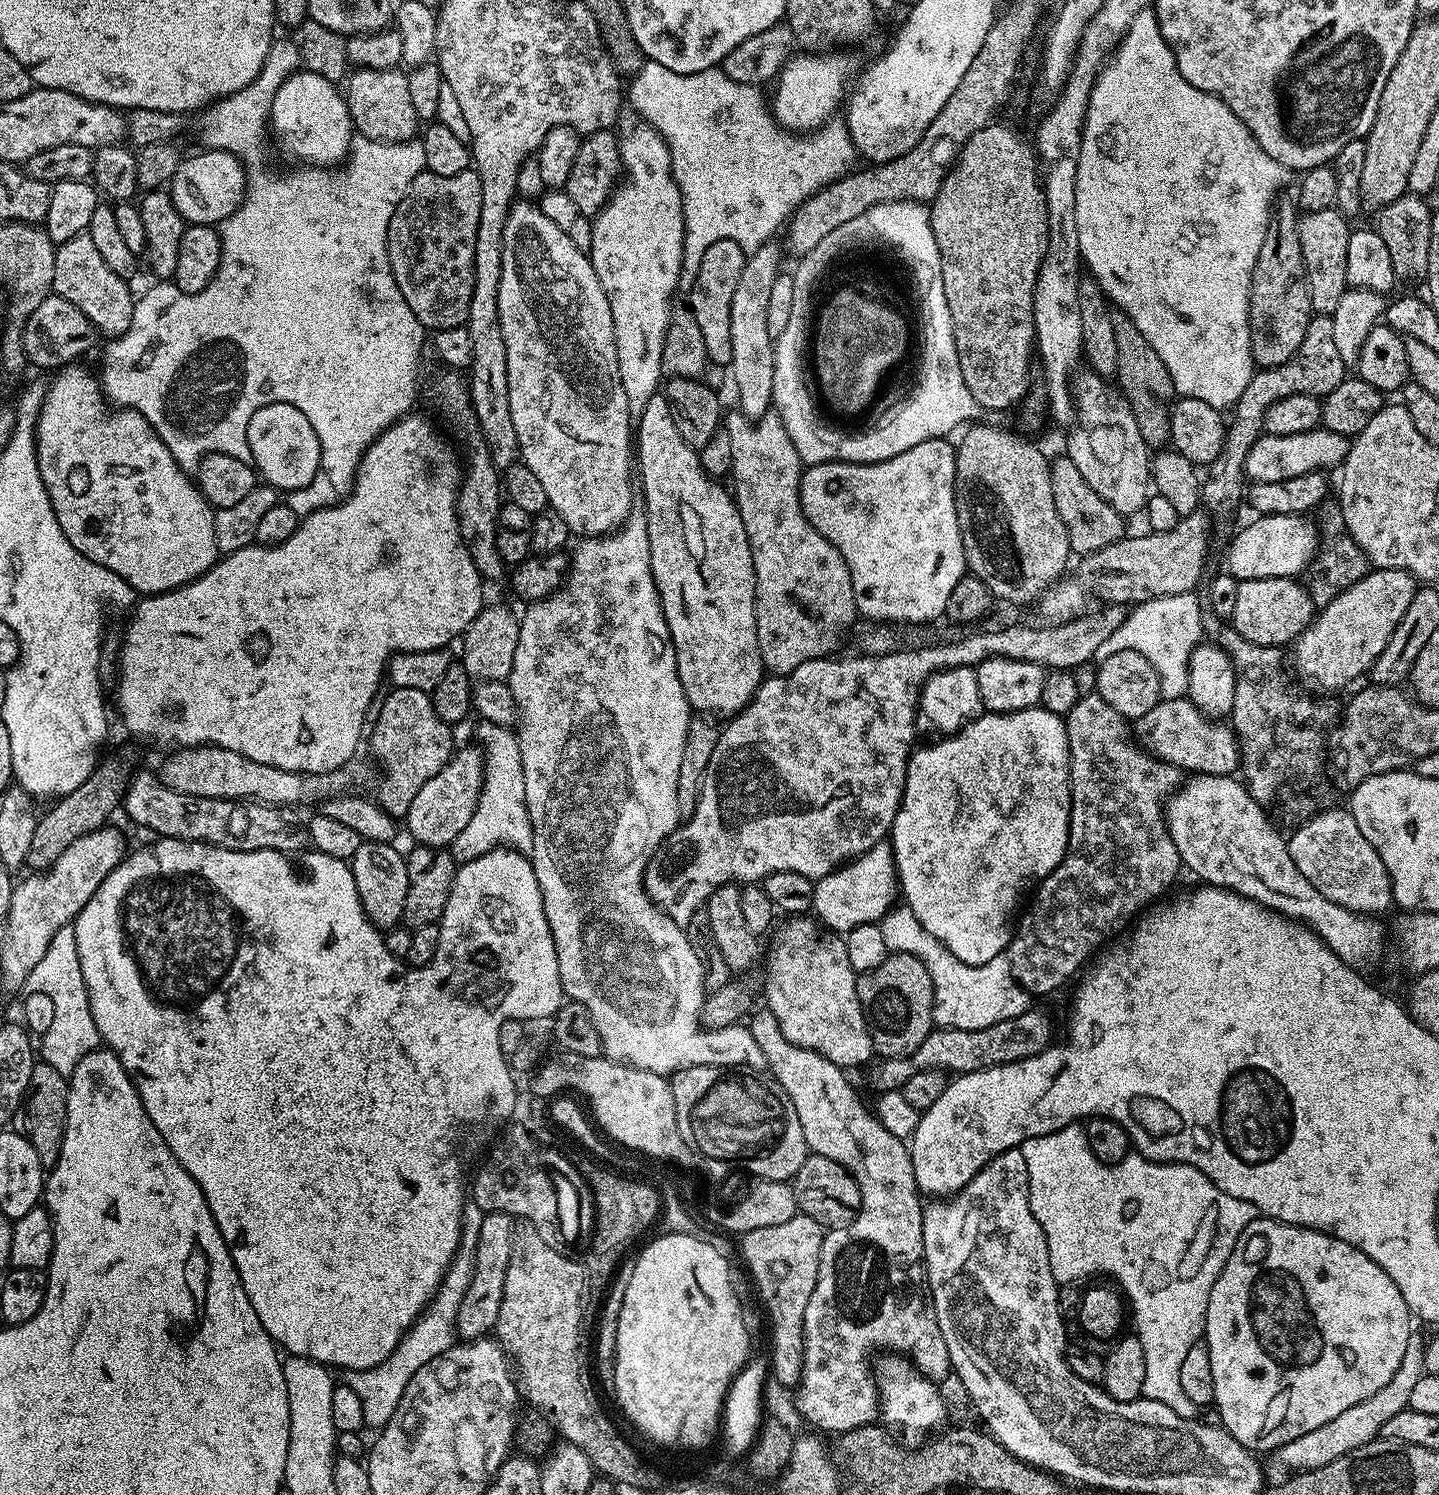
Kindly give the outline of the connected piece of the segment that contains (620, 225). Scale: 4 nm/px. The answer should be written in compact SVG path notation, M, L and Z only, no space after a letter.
M647 122L635 123L630 125L624 133L621 131L618 136L623 176L619 183L613 187L612 195L608 197L608 203L601 207L600 212L592 220L590 259L598 278L602 282L602 286L608 292L610 310L614 318L614 342L618 350L618 370L622 374L622 386L626 390L628 409L632 412L633 417L638 418L642 414L646 402L650 402L650 398L657 395L658 389L662 384L662 346L666 342L666 330L668 329L674 307L673 301L670 302L668 299L672 296L672 276L674 280L674 269L678 264L678 246L683 245L684 242L684 207L682 206L682 196L672 177L670 148L666 146L666 142L658 134L658 130L654 130L651 124Z

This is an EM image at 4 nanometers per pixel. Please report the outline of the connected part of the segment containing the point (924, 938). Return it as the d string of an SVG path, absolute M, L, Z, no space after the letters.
M908 916L908 949L905 953L916 956L930 973L936 999L932 1023L936 1028L977 1032L986 1026L994 1026L999 1020L1014 1018L1029 1011L1029 993L1014 978L1007 955L990 958L990 962L982 966L966 966L966 962L954 958L948 947L938 942L934 934L927 932L922 922L918 922L914 916Z

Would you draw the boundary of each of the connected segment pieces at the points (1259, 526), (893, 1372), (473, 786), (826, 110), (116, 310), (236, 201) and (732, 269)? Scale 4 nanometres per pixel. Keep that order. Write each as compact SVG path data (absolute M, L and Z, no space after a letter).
M1259 515L1254 519L1242 530L1237 529L1227 543L1229 575L1239 581L1301 575L1319 551L1317 525L1301 515Z
M899 1354L883 1356L885 1357L882 1360L877 1359L874 1364L879 1419L889 1429L895 1430L905 1445L919 1446L945 1423L944 1400L936 1389L939 1387L920 1375L907 1357Z
M477 745L460 747L453 753L446 766L442 768L429 782L418 790L414 802L410 802L410 810L406 817L408 832L416 839L417 845L425 844L431 848L448 848L462 834L462 829L474 818L474 810L478 806L478 798L484 787L484 754L483 749Z
M825 50L815 54L796 54L791 60L787 60L784 69L774 81L776 93L770 96L770 111L775 116L781 128L787 128L792 134L807 134L827 123L833 115L836 107L843 105L846 100L846 90L844 87L848 84L848 79L855 77L858 72L856 64L847 56L844 50Z
M87 232L70 238L70 242L56 245L53 293L78 306L78 310L82 310L82 314L90 318L101 337L115 338L130 330L130 318L134 318L136 300L128 289L128 284L129 281L125 277L114 274L114 270L106 266L102 253L95 248L94 241Z
M200 150L197 156L181 159L174 178L166 186L166 191L178 209L178 214L188 224L210 224L219 226L239 204L244 203L246 169L239 158L229 152Z
M723 240L714 242L714 246L702 254L702 262L698 266L698 274L690 282L692 288L688 292L687 307L691 308L694 319L702 329L702 339L706 342L706 354L713 365L731 365L734 349L730 343L730 302L734 302L734 290L738 290L738 278L742 278L742 270L746 267L746 253L738 242Z

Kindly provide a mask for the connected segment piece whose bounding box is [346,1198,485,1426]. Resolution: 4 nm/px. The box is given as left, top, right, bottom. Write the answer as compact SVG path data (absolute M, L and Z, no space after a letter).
M471 1198L465 1199L460 1245L446 1270L444 1281L433 1294L432 1301L424 1307L424 1313L410 1325L396 1349L390 1354L390 1358L386 1358L386 1362L361 1372L347 1373L347 1384L358 1390L358 1398L362 1398L365 1425L383 1426L386 1422L390 1422L390 1418L394 1418L394 1410L398 1410L398 1402L402 1402L402 1390L406 1390L410 1378L414 1378L414 1374L418 1374L418 1370L422 1370L422 1366L426 1366L430 1358L438 1358L438 1354L452 1347L457 1339L458 1306L462 1306L462 1298L470 1286L470 1278L474 1278L474 1250L478 1250L478 1234L482 1230L484 1214Z

